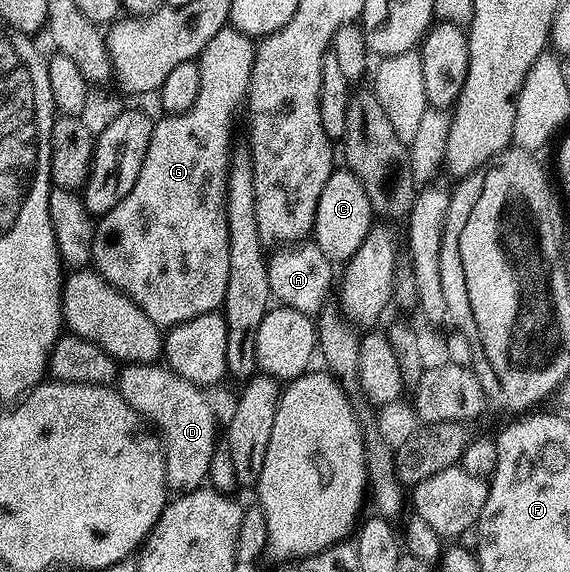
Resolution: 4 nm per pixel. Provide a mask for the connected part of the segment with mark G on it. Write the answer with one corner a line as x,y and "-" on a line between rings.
226,25
207,41
196,60
199,69
199,97
182,115
165,115
153,125
147,157
131,193
96,220
93,232
92,266
96,272
135,303
162,329
191,321
208,311
218,310
227,293
227,213
225,179
233,143
233,114
246,106
255,65
254,40

